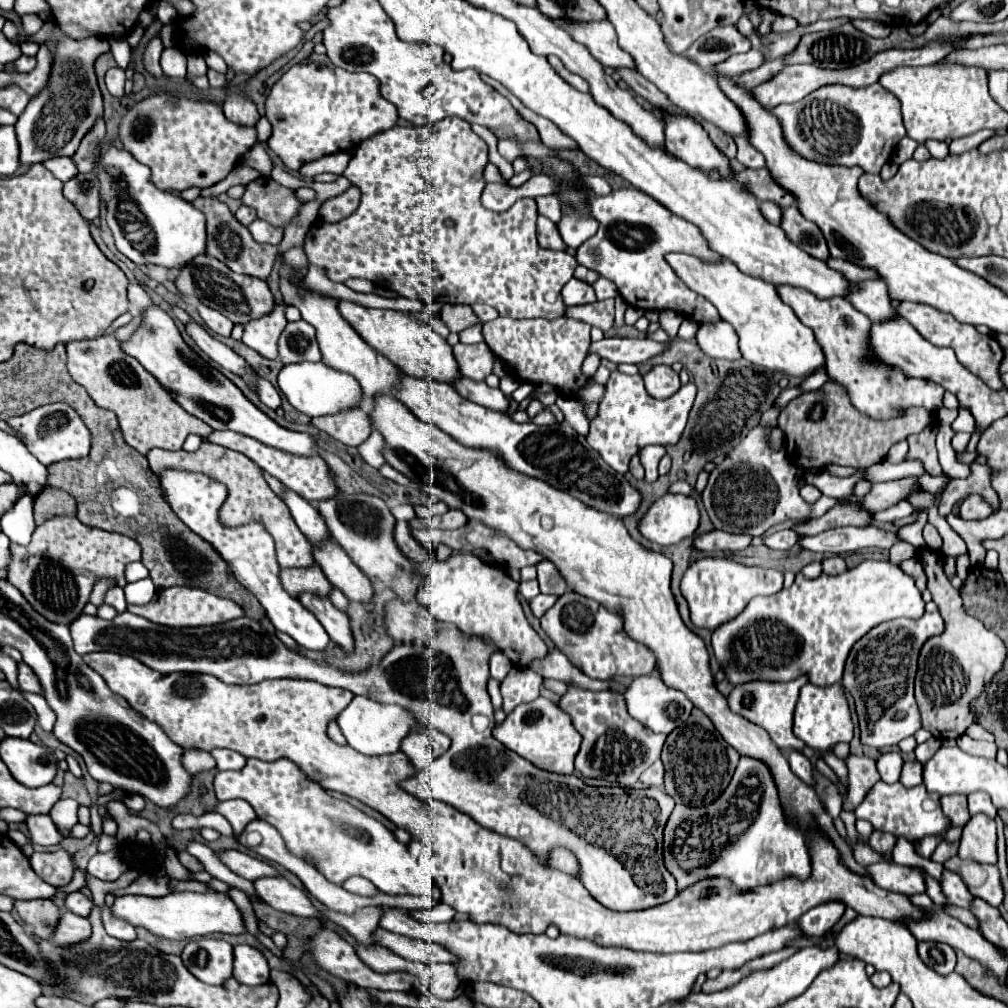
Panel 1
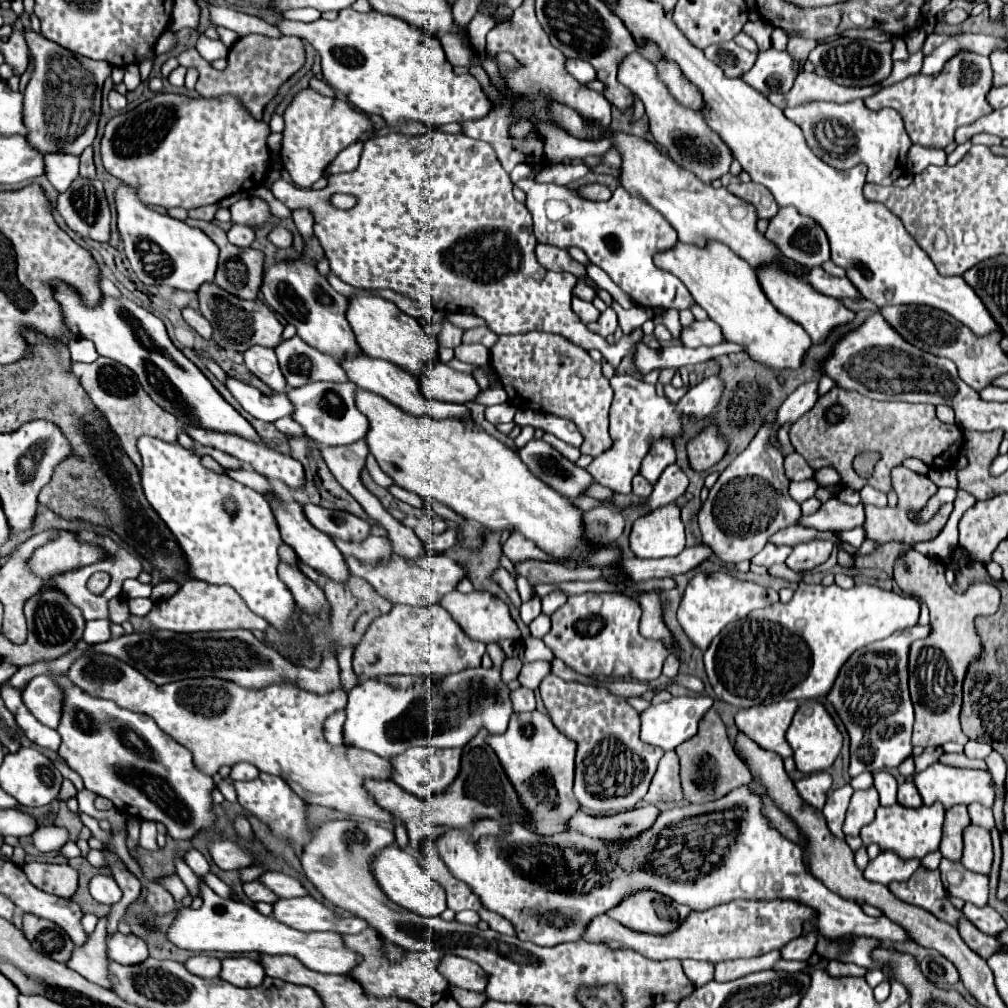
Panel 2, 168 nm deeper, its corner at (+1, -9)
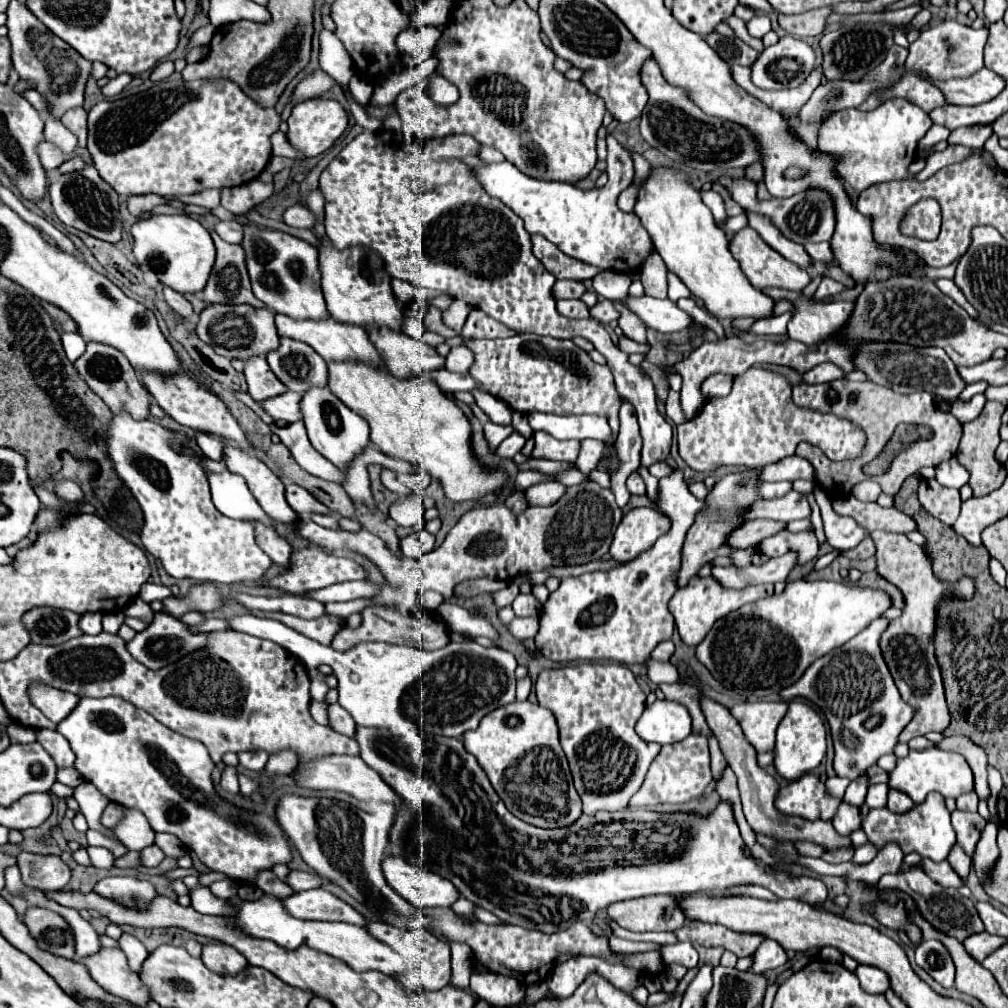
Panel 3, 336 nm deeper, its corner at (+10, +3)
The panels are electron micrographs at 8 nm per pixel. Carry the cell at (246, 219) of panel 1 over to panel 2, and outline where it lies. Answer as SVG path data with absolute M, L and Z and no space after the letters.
M232 225L228 231L228 239L238 247L250 247L254 241L254 229L250 229L248 225Z

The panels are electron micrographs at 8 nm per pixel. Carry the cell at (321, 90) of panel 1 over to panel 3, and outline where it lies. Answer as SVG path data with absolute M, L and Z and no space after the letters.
M307 99L291 109L287 125L289 125L289 131L287 131L289 143L301 153L305 153L307 157L315 157L327 151L345 133L349 125L349 117L347 117L347 111L341 107L341 103L333 99Z

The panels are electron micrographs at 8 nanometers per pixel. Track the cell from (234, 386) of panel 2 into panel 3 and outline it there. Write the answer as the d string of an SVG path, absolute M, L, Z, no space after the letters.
M287 391L287 393L279 395L279 397L271 397L267 401L261 401L259 405L265 407L265 411L273 419L285 421L285 423L295 423L295 421L301 421L299 403L301 403L301 395L297 395L293 391Z

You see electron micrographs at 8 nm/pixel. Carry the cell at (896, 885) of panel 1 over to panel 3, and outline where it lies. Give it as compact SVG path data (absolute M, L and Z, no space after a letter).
M909 867L907 871L899 871L895 875L883 875L879 879L879 889L899 889L907 895L913 897L915 905L917 905L917 911L923 915L923 919L927 919L937 931L949 935L949 937L955 937L959 943L963 943L967 937L975 935L975 933L983 933L985 927L977 915L977 909L975 909L975 901L973 899L967 899L967 897L961 897L957 893L957 889L953 887L941 887L937 885L933 879L929 879L921 867Z

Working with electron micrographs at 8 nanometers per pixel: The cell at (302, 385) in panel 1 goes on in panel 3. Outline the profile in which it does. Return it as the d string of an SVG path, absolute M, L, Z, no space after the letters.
M313 387L303 395L301 401L301 411L303 411L303 421L309 433L311 445L325 457L329 459L335 467L345 471L351 461L361 455L369 447L369 425L363 417L353 413L349 407L345 407L331 391L329 387Z

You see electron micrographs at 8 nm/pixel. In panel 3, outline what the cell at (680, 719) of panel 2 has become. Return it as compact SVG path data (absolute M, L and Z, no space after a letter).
M655 701L643 711L635 729L643 741L669 745L685 739L691 733L691 715L675 701Z

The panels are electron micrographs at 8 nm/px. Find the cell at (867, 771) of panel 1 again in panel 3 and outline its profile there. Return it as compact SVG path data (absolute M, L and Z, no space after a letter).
M841 803L837 809L837 815L833 817L833 827L839 835L851 835L853 831L857 831L861 827L861 815L859 815L859 807Z

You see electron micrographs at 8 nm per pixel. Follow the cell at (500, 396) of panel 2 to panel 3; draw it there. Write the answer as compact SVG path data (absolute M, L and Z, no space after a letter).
M441 369L441 371L435 371L431 377L441 387L441 391L447 395L457 393L457 391L473 391L475 389L475 381L467 373L451 373L447 369Z

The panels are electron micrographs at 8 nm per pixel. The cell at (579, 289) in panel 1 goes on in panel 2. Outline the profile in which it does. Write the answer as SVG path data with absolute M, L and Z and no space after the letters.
M572 297L572 311L580 317L582 323L592 323L600 315L600 311L590 301L582 301L578 297Z

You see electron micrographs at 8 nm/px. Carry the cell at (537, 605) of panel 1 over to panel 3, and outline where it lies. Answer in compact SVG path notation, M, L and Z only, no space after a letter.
M517 617L507 625L507 629L519 641L533 639L539 631L539 617Z

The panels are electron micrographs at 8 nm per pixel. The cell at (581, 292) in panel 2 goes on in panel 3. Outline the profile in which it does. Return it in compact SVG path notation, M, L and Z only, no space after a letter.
M557 281L553 285L553 297L555 299L579 299L585 293L585 285L579 281Z

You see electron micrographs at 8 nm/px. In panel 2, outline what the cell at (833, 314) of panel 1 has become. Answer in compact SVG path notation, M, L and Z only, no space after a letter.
M768 265L768 267L762 267L758 271L758 279L762 283L762 289L766 293L766 297L770 299L770 303L786 317L790 317L792 321L800 323L804 327L804 331L810 335L812 343L814 345L820 345L828 339L828 333L834 331L836 327L840 325L846 325L846 323L852 323L854 321L854 311L850 311L848 307L844 307L838 299L834 297L826 297L818 291L814 291L814 287L810 287L810 283L804 283L802 279L794 277L794 275L788 275L786 271L774 267L774 265Z

